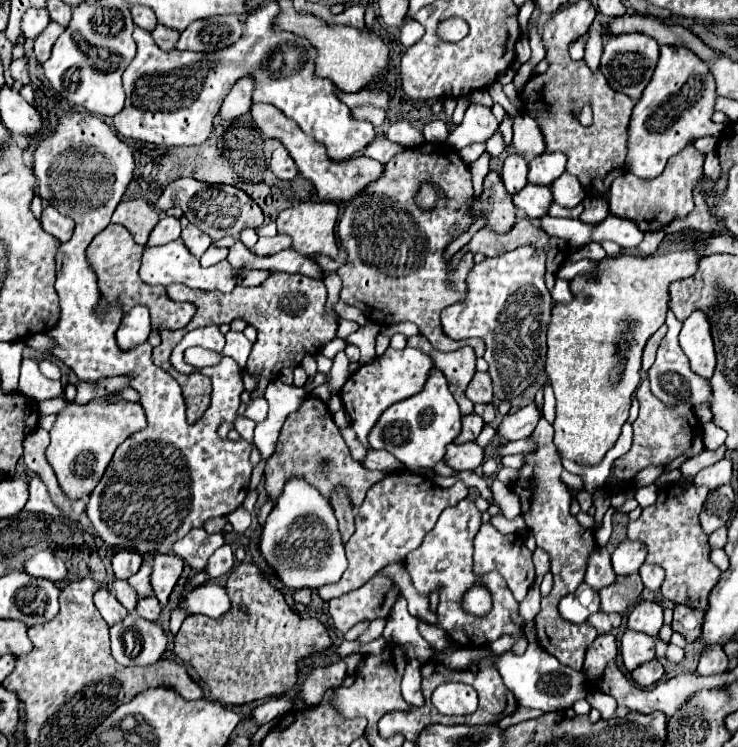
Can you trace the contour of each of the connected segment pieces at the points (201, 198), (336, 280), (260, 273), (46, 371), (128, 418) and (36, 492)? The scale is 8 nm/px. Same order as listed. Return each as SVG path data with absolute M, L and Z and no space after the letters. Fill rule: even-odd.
M179 178L171 182L163 190L155 206L163 212L171 206L179 206L185 212L187 220L195 224L197 228L201 228L203 232L207 232L213 240L223 236L233 236L237 240L245 228L255 228L263 224L263 218L265 218L259 204L251 196L247 196L243 190L229 184L205 184L195 178Z
M327 272L323 282L325 282L327 292L329 292L327 302L329 302L329 304L337 304L337 302L339 302L339 290L341 290L341 278L337 276L337 272Z
M247 270L239 277L239 283L243 286L257 286L269 276L269 270Z
M41 360L39 362L39 370L41 370L41 374L43 376L47 376L47 378L61 378L61 370L59 370L59 366L55 364L55 362L51 362L51 360Z
M121 396L95 398L87 404L69 402L65 410L57 414L57 424L51 430L51 444L45 450L47 462L51 464L63 494L71 500L87 498L97 482L103 478L113 452L133 432L147 426L147 416L139 402L127 402Z
M33 478L29 482L29 500L25 504L25 510L29 512L37 512L37 514L49 514L49 516L57 516L57 508L51 502L47 488L43 486L41 478Z

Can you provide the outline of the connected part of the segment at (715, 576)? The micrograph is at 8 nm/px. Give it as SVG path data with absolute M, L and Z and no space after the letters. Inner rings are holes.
M679 484L663 486L657 498L657 504L643 508L643 514L639 520L629 522L627 536L629 540L643 542L649 550L647 562L659 564L665 570L665 580L661 586L661 594L669 598L671 602L687 604L697 610L707 608L709 592L715 588L715 584L721 578L721 570L711 562L709 558L709 544L707 534L701 528L699 512L705 504L709 488L705 486L689 486L685 492L679 488Z

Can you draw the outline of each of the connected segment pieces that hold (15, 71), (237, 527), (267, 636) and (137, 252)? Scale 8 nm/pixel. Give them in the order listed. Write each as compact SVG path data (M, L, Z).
M19 58L19 60L13 60L11 62L11 76L17 84L29 84L29 74L27 74L27 60L25 58Z
M239 507L228 515L227 520L231 523L233 530L237 533L244 533L251 524L252 516L247 514L243 507Z
M251 562L237 564L227 576L225 590L229 594L231 608L219 618L209 618L203 614L189 614L183 620L183 626L175 636L175 654L197 670L199 678L209 686L213 698L225 706L249 704L253 700L283 696L291 692L297 684L297 664L303 658L311 656L313 652L327 650L333 644L327 632L327 626L321 624L317 618L305 618L293 612L287 606L285 596L263 574L263 570L257 564L251 564Z
M109 224L93 242L89 244L86 250L86 257L93 272L97 274L97 284L99 284L99 292L101 292L101 300L99 300L99 314L103 314L103 310L107 306L119 306L123 308L123 314L127 314L133 306L147 306L151 312L151 326L153 332L161 332L161 330L177 330L177 328L185 328L189 324L189 320L195 316L195 304L191 302L175 302L167 296L167 290L163 286L151 286L145 284L139 278L139 268L143 248L135 243L133 236L129 234L129 230L125 226L119 224Z

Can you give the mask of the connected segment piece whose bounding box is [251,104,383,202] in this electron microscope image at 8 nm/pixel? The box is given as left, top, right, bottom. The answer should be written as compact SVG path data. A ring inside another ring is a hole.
M253 104L251 114L253 114L255 124L263 130L265 136L279 138L285 144L285 148L289 150L291 158L295 160L295 164L299 168L299 174L313 182L321 200L329 200L329 202L351 200L359 194L359 190L367 188L369 184L373 184L377 178L383 176L383 164L369 158L369 156L363 156L363 154L353 156L353 158L343 160L343 162L335 162L335 160L327 158L323 144L315 142L311 136L305 136L303 130L299 130L299 126L295 126L295 122L291 118L287 118L279 108L275 108L271 104Z

